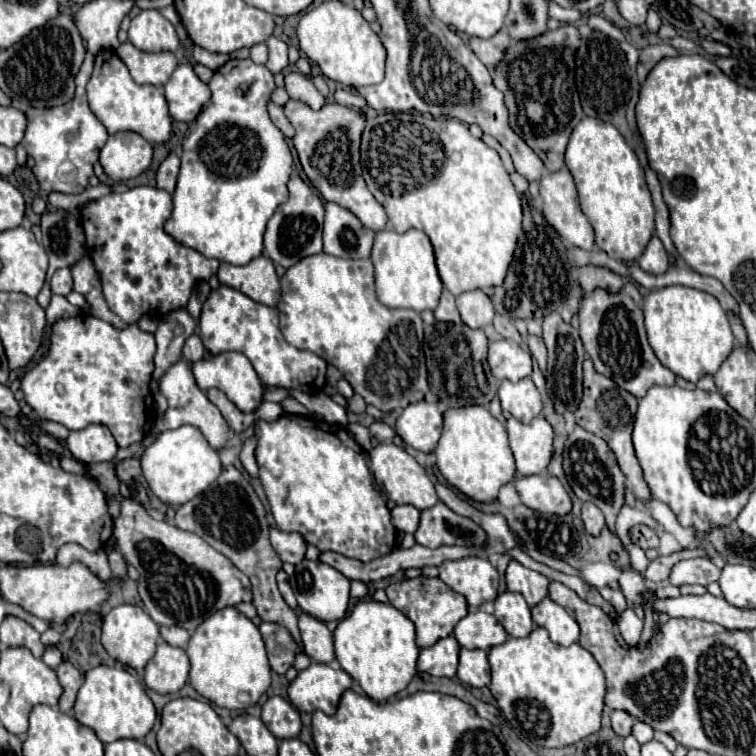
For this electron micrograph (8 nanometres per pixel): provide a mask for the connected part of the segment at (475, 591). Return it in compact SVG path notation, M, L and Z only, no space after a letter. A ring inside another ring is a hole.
M485 558L447 560L439 566L439 578L451 590L463 594L471 606L481 606L497 598L499 574Z

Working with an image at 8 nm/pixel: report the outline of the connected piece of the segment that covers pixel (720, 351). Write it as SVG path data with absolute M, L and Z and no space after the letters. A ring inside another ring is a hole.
M665 286L645 296L643 312L653 352L663 366L689 382L697 382L707 374L713 376L735 348L727 314L719 300L707 292L687 286Z

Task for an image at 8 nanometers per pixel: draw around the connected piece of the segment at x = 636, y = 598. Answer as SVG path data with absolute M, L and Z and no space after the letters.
M633 568L621 572L619 584L621 584L621 592L627 596L629 604L645 602L645 600L641 598L641 592L651 592L651 588L649 588L649 584L645 582L645 578L641 578L639 572L635 572Z

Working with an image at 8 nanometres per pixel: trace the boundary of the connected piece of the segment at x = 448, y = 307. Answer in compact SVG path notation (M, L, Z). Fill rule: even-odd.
M443 290L439 306L435 308L433 314L439 322L459 322L461 324L461 316L459 316L457 306L455 306L455 296L449 290Z

